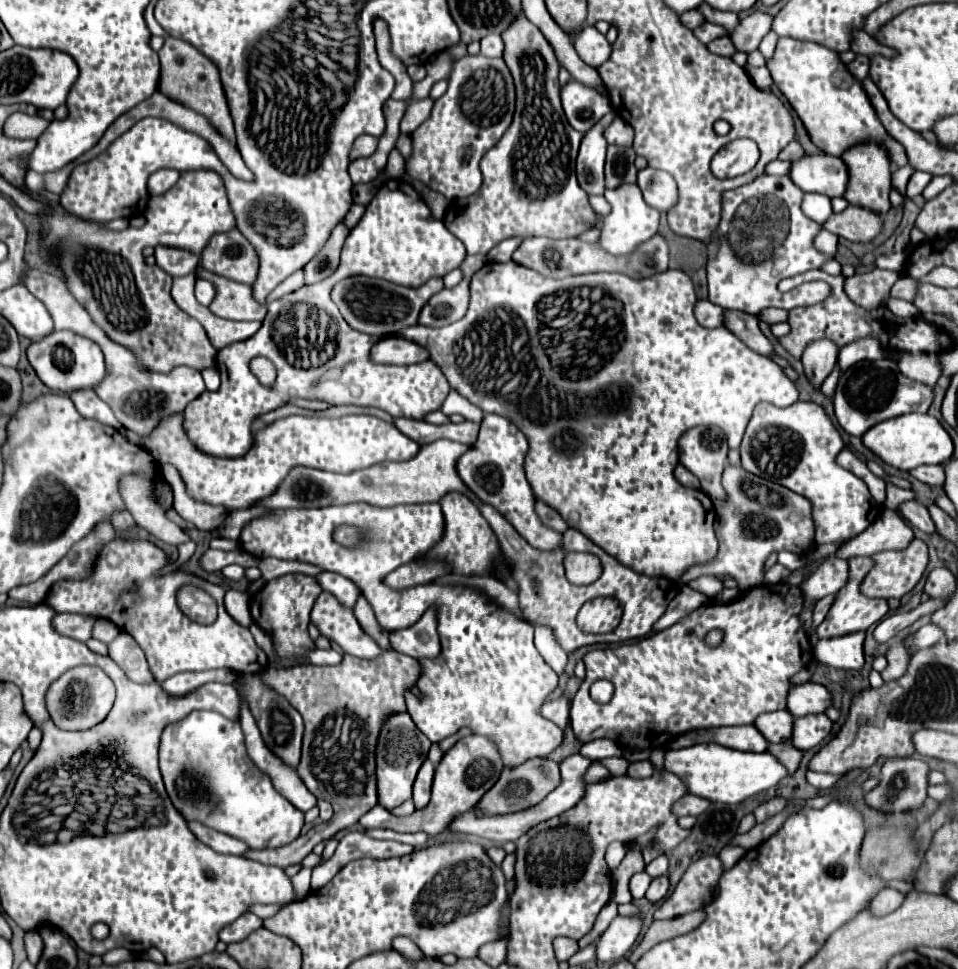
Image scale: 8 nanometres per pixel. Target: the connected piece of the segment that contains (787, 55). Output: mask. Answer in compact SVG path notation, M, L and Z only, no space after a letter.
M779 38L775 54L769 60L767 68L779 90L785 94L785 98L791 102L791 106L803 120L815 146L819 146L831 156L839 156L847 150L847 146L873 140L887 146L895 166L907 164L905 150L901 150L901 144L885 132L869 98L865 96L861 82L853 78L853 74L849 74L837 52L815 42Z

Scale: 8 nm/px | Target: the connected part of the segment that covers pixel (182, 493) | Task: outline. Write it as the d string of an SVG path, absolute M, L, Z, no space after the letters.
M163 464L161 466L163 478L171 484L173 492L175 492L175 510L179 512L179 516L191 524L195 524L199 530L213 530L219 528L221 522L225 520L225 516L229 514L225 508L217 508L217 506L209 506L209 504L201 504L197 500L193 500L187 492L187 486L183 484L179 470L171 468L171 464Z

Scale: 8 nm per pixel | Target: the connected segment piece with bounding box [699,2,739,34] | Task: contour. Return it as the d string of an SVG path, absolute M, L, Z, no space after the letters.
M703 2L703 6L699 6L699 10L703 12L703 16L705 16L707 22L725 26L725 30L727 30L729 34L733 34L733 30L739 26L739 14L737 14L737 12L721 12L721 10L711 8L711 6L705 4L705 2Z

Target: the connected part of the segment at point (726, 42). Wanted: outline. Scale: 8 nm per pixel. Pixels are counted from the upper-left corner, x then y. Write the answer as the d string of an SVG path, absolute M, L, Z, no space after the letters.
M721 36L721 38L715 38L713 42L707 44L707 48L713 52L713 54L721 54L721 56L733 56L737 52L737 48L733 48L733 42L729 36Z

